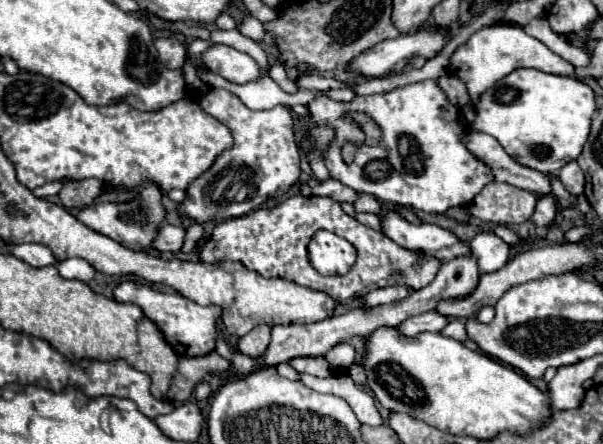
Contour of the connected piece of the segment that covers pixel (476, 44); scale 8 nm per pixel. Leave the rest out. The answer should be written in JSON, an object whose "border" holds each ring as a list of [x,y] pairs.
{"border":[[[516,24],[484,26],[478,32],[474,32],[468,38],[468,42],[460,44],[454,50],[454,54],[450,56],[450,72],[466,84],[472,104],[476,104],[488,88],[492,88],[498,80],[502,80],[504,76],[508,76],[516,68],[536,68],[536,70],[542,70],[542,72],[548,72],[548,74],[574,76],[574,66],[568,60],[554,54],[540,40],[528,36]]]}

